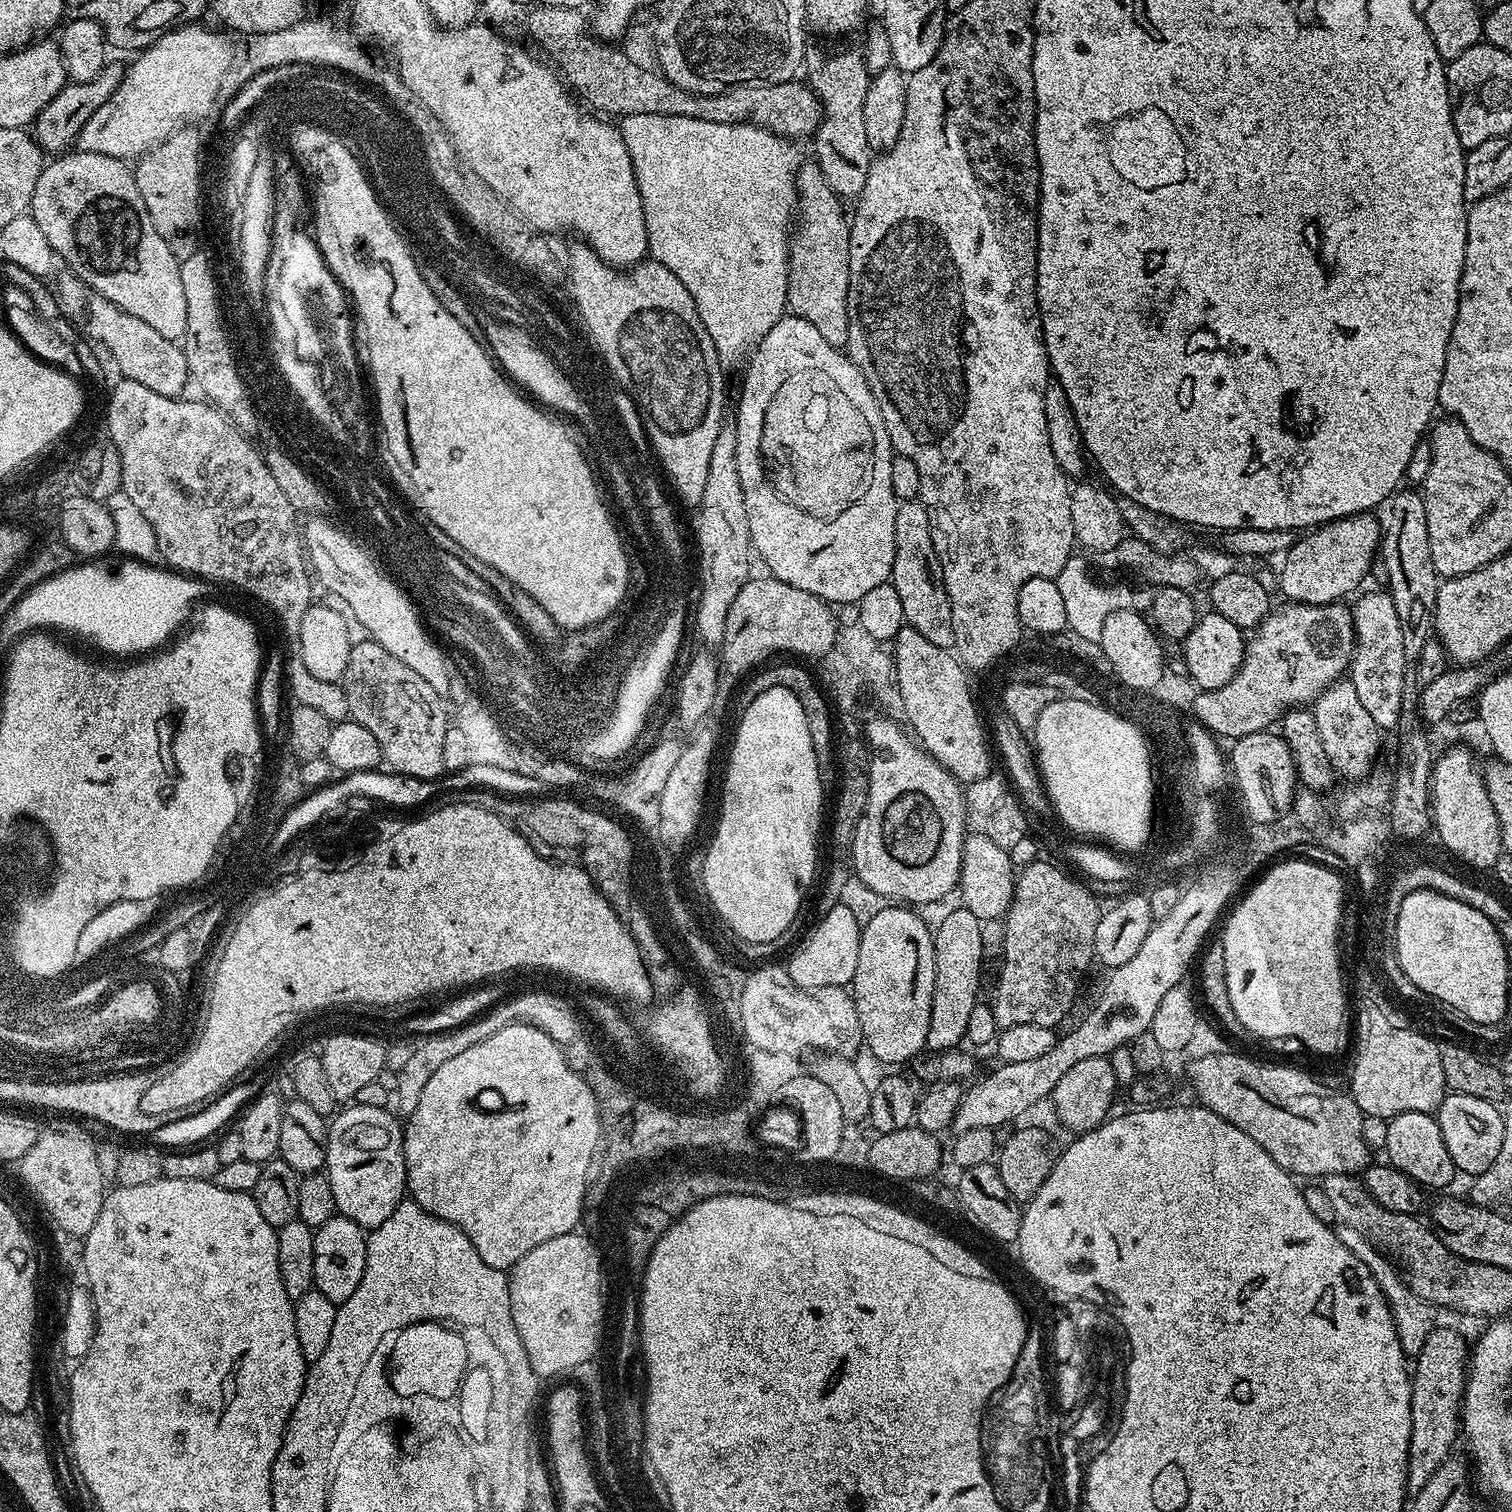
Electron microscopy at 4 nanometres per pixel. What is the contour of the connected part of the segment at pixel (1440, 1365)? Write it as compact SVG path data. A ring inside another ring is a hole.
M1436 1326L1421 1352L1414 1357L1414 1367L1411 1369L1412 1397L1410 1398L1410 1446L1406 1474L1408 1475L1408 1492L1415 1494L1430 1482L1434 1470L1442 1466L1453 1455L1452 1447L1458 1444L1458 1421L1462 1411L1462 1377L1466 1372L1466 1361L1470 1355L1469 1341L1464 1341L1452 1328Z

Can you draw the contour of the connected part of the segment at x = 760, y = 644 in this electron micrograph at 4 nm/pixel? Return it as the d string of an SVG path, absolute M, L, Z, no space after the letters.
M749 578L738 590L738 598L734 598L734 606L730 606L730 614L726 614L726 624L722 631L724 638L723 664L732 668L753 668L763 665L767 656L775 652L793 652L796 656L827 657L838 644L838 623L833 605L827 604L814 594L806 594L806 590L798 590L786 582L775 578L756 580Z

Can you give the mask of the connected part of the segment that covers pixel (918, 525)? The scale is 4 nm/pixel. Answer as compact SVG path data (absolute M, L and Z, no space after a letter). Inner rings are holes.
M919 499L901 500L896 505L894 566L890 582L894 590L898 590L905 625L918 630L918 634L934 642L934 646L951 649L954 630L950 618L950 598L946 594L938 554L934 550L934 538L930 538L930 518Z

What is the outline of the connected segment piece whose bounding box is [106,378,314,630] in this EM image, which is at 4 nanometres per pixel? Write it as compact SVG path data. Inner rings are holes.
M125 378L118 380L112 388L112 397L108 402L106 400L106 408L108 404L107 439L118 450L118 454L122 458L122 482L120 483L122 491L126 494L126 498L130 498L130 502L134 502L134 506L138 506L142 518L146 518L146 522L150 522L150 526L154 526L154 538L158 542L159 559L169 569L197 577L205 582L217 580L220 584L233 584L234 587L241 588L242 591L257 596L286 627L292 628L292 630L299 629L302 614L306 614L306 610L314 603L314 596L312 596L314 580L310 575L310 565L306 559L306 550L302 545L302 528L298 520L296 524L298 513L294 506L290 506L290 498L286 498L286 494L282 494L282 486L278 486L274 474L270 474L264 461L264 452L256 449L244 437L247 435L237 428L225 413L203 399L200 399L201 401L184 400L185 398L154 394L154 390L150 390L142 382Z

